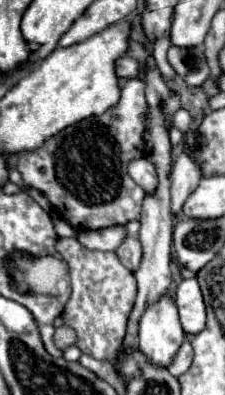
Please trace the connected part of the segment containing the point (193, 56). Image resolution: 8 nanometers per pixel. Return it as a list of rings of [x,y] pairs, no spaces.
[[[171,45],[167,51],[167,59],[175,69],[175,73],[189,85],[201,85],[209,77],[209,67],[203,47],[191,47],[191,51],[187,51],[183,47]]]

